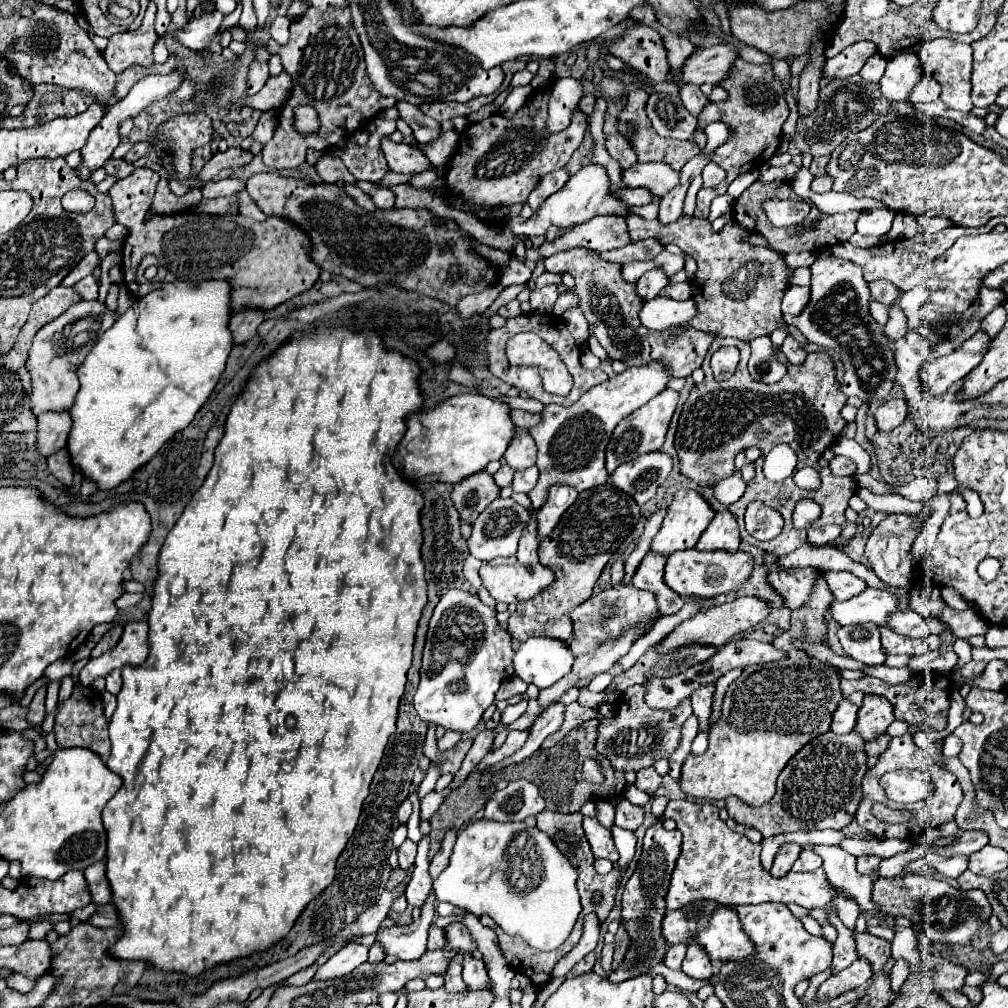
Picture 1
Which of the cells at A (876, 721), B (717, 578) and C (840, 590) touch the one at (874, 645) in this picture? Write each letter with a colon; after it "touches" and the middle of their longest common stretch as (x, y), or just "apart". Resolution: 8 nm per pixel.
A: apart
B: apart
C: apart

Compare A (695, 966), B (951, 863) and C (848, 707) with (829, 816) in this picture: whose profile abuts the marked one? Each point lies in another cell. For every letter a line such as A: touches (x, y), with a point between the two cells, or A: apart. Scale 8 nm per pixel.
A: apart
B: apart
C: touches (841, 734)

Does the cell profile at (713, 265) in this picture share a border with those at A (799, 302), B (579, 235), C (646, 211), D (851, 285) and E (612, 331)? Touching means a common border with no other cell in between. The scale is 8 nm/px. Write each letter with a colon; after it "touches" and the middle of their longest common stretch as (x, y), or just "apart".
A: touches (782, 300)
B: touches (627, 228)
C: touches (644, 217)
D: touches (785, 321)
E: touches (702, 330)

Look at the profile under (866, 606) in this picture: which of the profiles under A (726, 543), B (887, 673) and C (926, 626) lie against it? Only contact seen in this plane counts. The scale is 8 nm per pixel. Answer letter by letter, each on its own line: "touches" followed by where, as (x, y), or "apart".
A: apart
B: apart
C: touches (891, 615)

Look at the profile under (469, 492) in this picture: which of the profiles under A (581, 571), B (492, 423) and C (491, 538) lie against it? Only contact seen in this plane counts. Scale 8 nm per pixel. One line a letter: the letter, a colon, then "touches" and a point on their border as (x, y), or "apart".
A: apart
B: touches (469, 475)
C: touches (484, 510)

